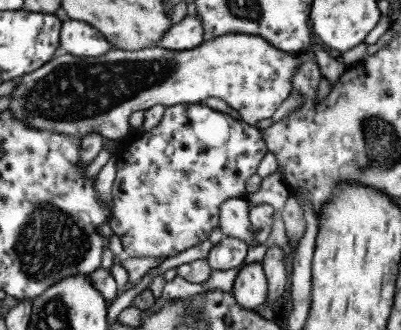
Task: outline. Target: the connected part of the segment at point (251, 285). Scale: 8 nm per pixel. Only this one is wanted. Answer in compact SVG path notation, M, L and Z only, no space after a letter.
M253 263L239 270L233 285L233 296L241 307L259 312L261 305L268 301L269 292L263 266Z

